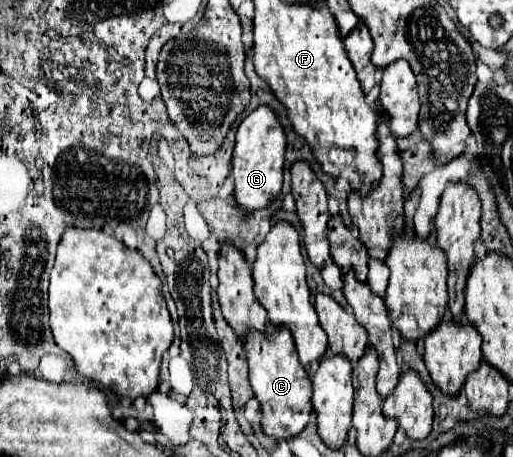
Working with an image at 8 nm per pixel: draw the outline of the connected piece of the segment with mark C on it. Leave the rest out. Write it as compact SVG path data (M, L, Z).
M269 330L267 336L257 336L257 332L249 334L245 340L245 354L249 362L249 380L255 392L255 398L261 404L261 428L273 440L287 440L303 432L311 416L311 380L301 368L297 360L297 352L293 348L293 338L289 332L273 332Z

